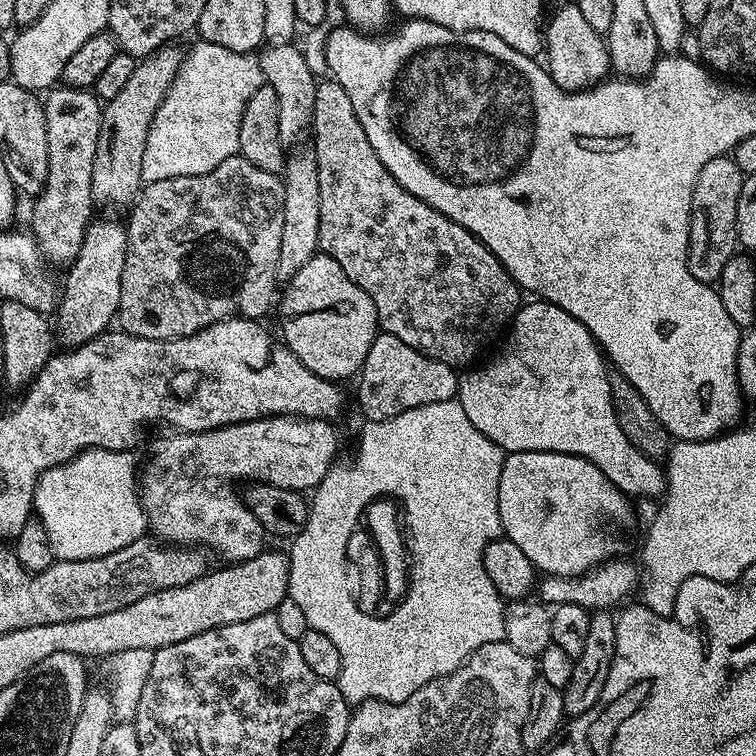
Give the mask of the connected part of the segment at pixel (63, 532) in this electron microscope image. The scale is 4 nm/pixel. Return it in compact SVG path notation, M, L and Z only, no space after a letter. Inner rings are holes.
M85 448L65 464L45 470L36 481L36 493L32 499L34 516L44 528L56 560L98 558L114 554L114 550L122 550L122 546L130 546L130 542L145 539L150 521L144 513L144 507L140 505L138 464L136 468L132 455L131 451L115 452L105 448Z

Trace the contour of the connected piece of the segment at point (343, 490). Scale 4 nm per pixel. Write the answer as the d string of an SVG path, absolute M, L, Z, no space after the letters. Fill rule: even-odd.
M459 399L446 402L430 402L430 406L418 406L414 410L406 410L402 414L394 414L394 418L370 420L363 425L360 432L360 445L356 448L356 457L352 464L337 463L329 468L322 482L316 485L310 496L308 517L299 532L291 541L292 552L288 558L288 596L306 614L309 629L321 632L330 638L334 650L338 650L338 658L342 662L339 685L340 693L348 699L349 705L359 706L366 700L379 700L382 704L404 704L414 690L426 686L426 682L442 678L463 664L469 656L490 642L504 639L505 601L500 591L490 582L490 574L486 574L484 565L484 548L492 540L501 539L502 529L498 514L498 482L502 478L505 451L499 448L470 418L466 418L466 410L462 410ZM355 540L365 540L376 566L376 590L370 604L366 604L368 586L364 578L364 568L354 556Z

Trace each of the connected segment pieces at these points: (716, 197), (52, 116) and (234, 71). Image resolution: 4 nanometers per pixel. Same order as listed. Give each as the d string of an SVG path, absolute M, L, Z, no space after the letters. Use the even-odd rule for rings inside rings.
M731 155L719 156L698 174L698 182L692 195L692 213L690 214L690 234L688 235L688 265L694 278L703 284L715 285L719 281L722 270L726 270L726 262L737 255L738 245L738 194L742 194L745 173Z
M71 86L53 87L51 91L43 97L42 103L44 106L44 117L46 118L46 142L48 143L48 182L44 191L40 193L38 199L35 201L35 204L37 204L36 209L32 212L32 229L30 229L30 232L36 243L40 245L41 253L43 253L49 261L57 259L62 262L65 260L66 256L68 256L67 258L70 258L76 255L82 246L84 235L86 234L89 223L94 216L94 213L92 213L92 208L94 209L94 201L92 198L92 174L94 170L94 146L98 142L98 126L100 125L102 104L101 101L97 100L95 95L89 91L89 89L73 88Z
M196 42L192 49L187 49L162 106L158 106L150 122L150 132L146 134L145 150L142 154L142 181L153 184L162 178L206 174L214 170L218 162L226 162L226 158L237 155L240 150L238 130L242 110L250 94L254 94L254 90L258 90L263 84L264 75L255 55L226 50L226 46L207 42Z

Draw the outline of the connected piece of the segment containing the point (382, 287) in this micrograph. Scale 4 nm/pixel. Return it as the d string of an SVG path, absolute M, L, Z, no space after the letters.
M331 78L321 79L317 83L316 93L314 94L312 123L310 125L311 136L312 144L316 147L314 163L318 172L318 194L320 195L320 213L318 214L319 251L325 256L334 258L334 262L338 262L338 266L342 266L342 270L346 270L350 282L362 286L362 290L366 290L366 294L370 294L370 302L374 302L376 318L379 327L383 331L402 338L402 342L406 342L406 346L414 346L414 350L418 350L430 358L438 358L438 362L446 362L454 369L460 370L465 366L471 365L473 363L471 360L487 346L488 339L500 327L503 329L515 316L517 308L522 303L522 289L520 285L513 280L512 275L500 265L496 255L474 233L467 232L458 222L446 218L441 212L434 210L426 202L414 198L414 194L407 192L393 178L390 170L386 170L386 166L382 166L382 158L378 158L378 154L374 154L374 146L370 146L370 138L366 138L366 130L362 130L362 122L358 122L358 114L354 114L354 102L350 102L350 94L346 94L344 87Z

